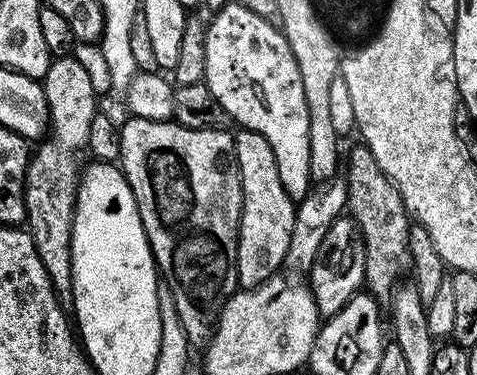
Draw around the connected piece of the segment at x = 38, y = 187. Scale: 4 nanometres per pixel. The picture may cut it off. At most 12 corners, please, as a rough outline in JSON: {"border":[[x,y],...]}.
{"border":[[73,55],[50,60],[49,134],[25,221],[54,291],[73,292],[73,212],[99,112]]}

